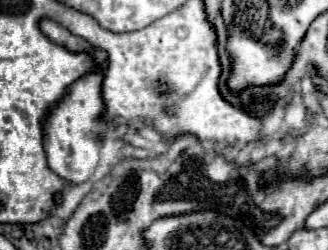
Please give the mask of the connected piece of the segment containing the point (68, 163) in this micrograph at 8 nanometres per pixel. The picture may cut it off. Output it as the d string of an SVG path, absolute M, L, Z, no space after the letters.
M90 72L76 80L68 96L64 96L48 114L46 126L44 126L44 148L48 166L70 184L82 184L86 182L96 164L102 140L106 138L108 122L104 118L104 102L102 102L102 74Z

